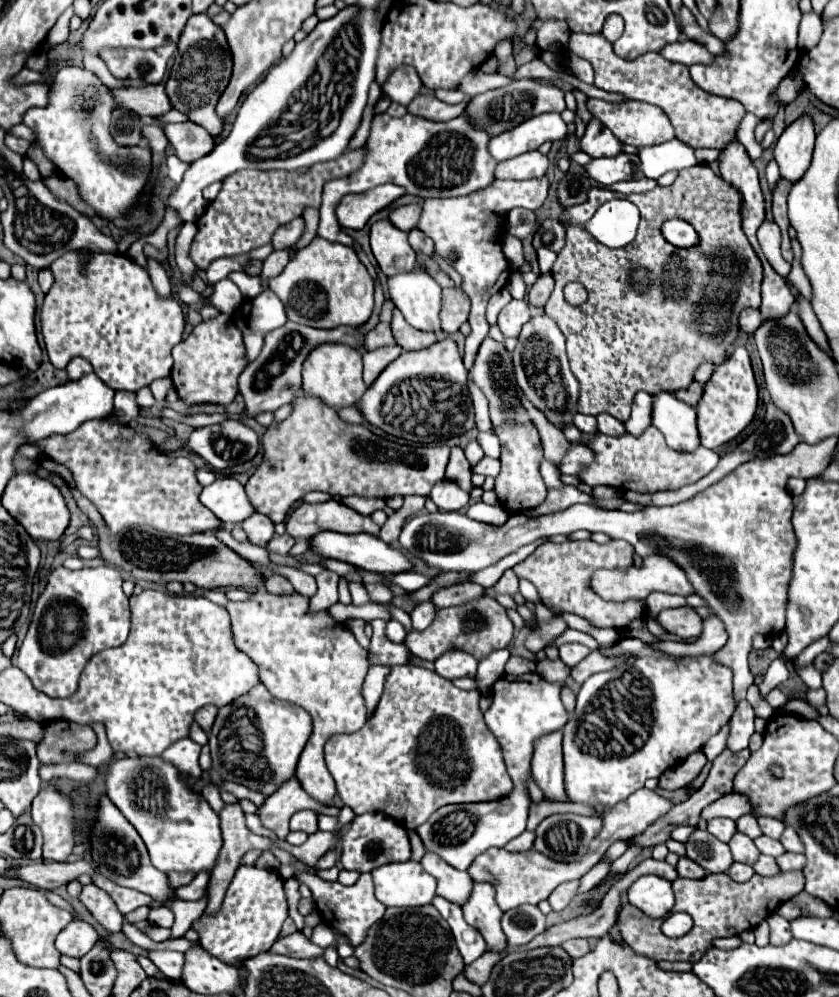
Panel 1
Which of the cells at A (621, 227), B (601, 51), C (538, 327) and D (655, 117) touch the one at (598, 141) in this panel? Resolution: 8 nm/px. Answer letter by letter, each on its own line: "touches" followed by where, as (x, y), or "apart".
A: apart
B: apart
C: apart
D: touches (608, 130)

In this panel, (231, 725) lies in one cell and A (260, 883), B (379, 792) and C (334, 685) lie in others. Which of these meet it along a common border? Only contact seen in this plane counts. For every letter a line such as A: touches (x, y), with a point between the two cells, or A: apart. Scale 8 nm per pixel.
A: apart
B: apart
C: touches (299, 707)

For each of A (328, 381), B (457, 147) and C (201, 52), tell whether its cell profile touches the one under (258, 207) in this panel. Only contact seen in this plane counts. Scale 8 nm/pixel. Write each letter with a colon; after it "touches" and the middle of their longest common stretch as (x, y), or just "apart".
A: apart
B: touches (341, 178)
C: apart

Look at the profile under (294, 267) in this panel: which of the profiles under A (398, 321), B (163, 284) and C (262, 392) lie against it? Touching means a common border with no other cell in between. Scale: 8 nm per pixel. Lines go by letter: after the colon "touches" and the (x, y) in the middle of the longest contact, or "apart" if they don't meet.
A: apart
B: apart
C: touches (322, 328)

